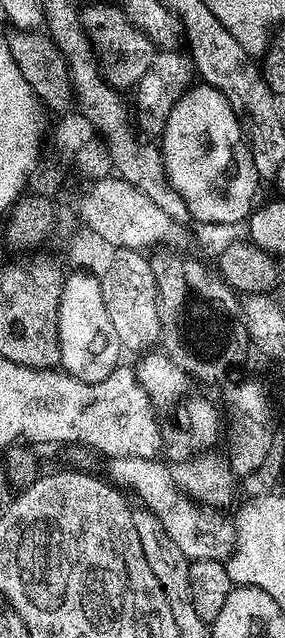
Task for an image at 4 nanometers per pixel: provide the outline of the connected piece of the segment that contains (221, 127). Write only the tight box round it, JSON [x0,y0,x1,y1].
[149,82,257,229]

